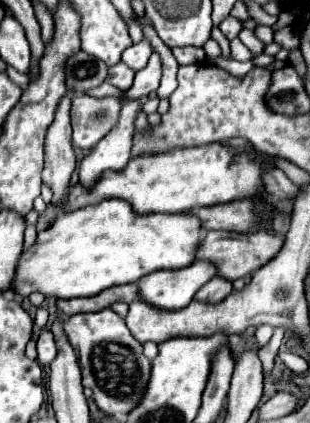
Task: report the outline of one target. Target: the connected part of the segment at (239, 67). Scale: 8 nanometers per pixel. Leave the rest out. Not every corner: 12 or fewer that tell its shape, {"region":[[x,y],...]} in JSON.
{"region":[[223,56],[215,64],[230,74],[242,77],[253,68],[250,61],[239,62]]}

